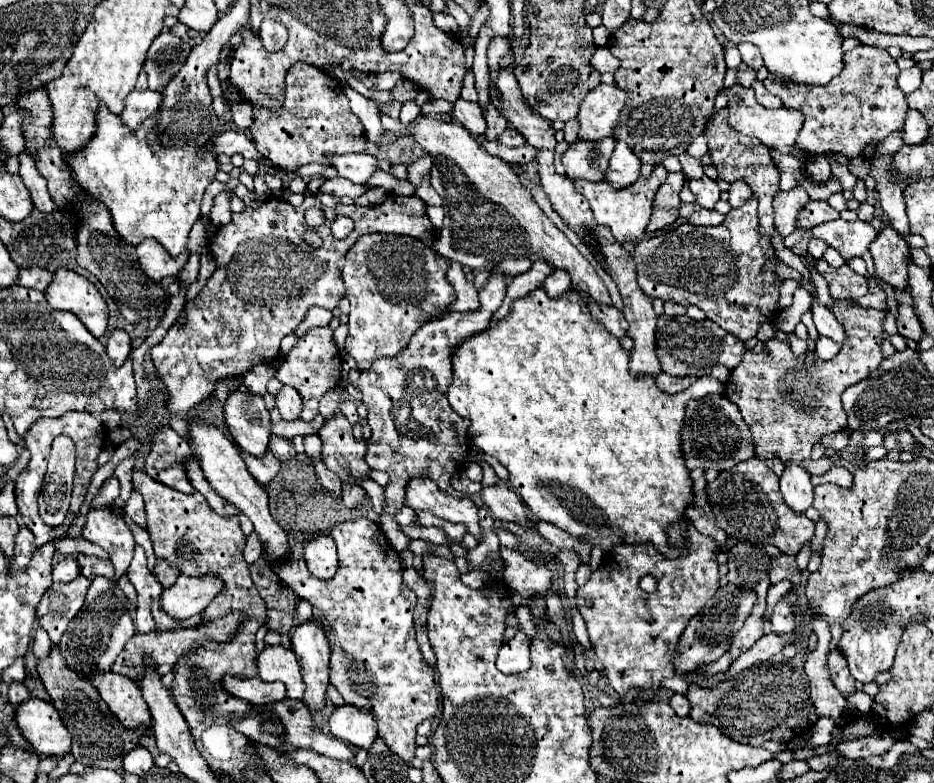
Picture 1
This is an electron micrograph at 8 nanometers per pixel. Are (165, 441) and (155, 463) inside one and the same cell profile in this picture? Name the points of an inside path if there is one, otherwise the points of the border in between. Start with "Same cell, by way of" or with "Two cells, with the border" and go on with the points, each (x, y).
Same cell, by way of (172, 456)

